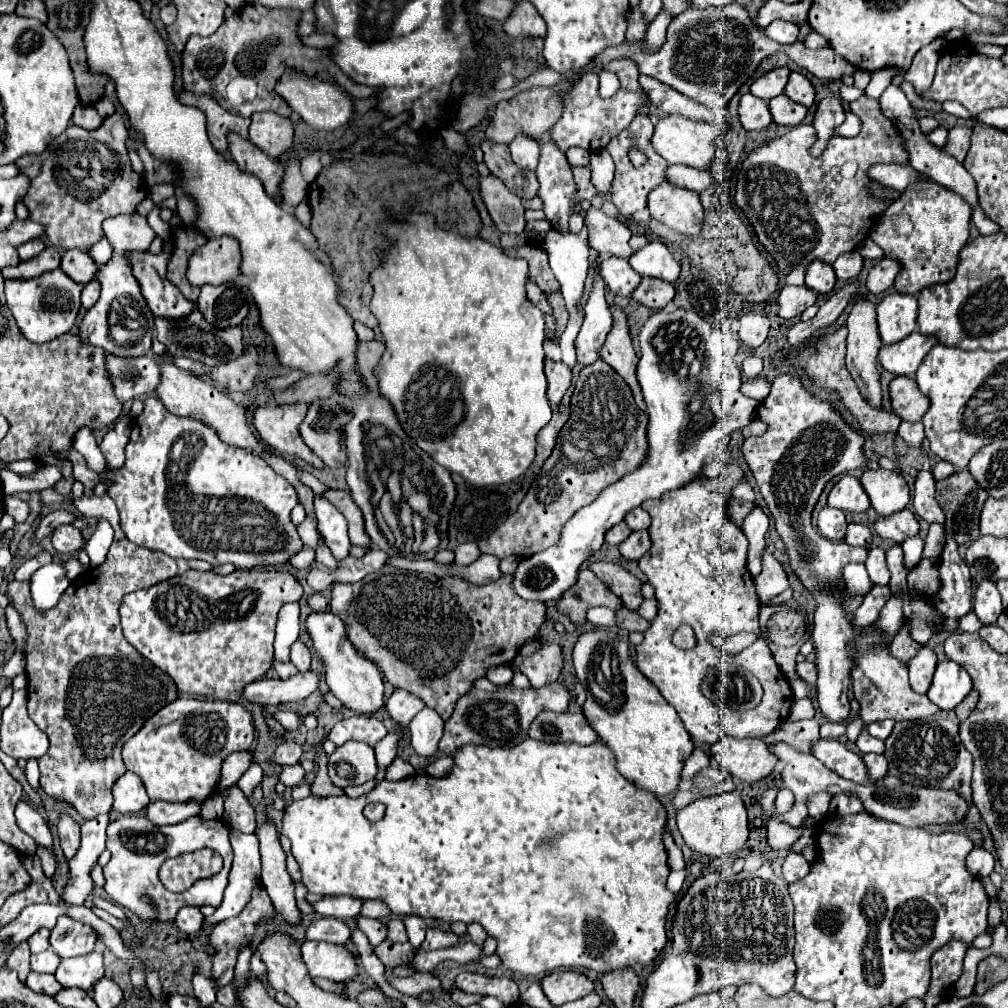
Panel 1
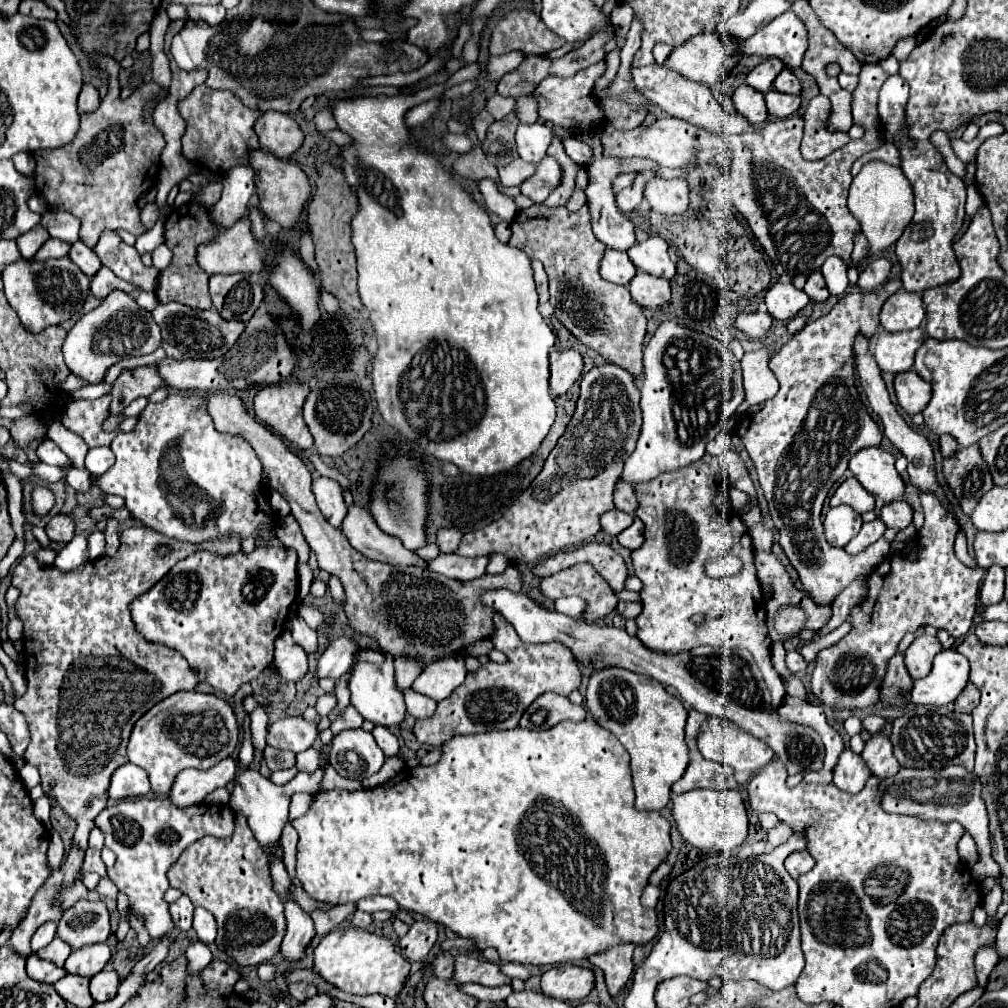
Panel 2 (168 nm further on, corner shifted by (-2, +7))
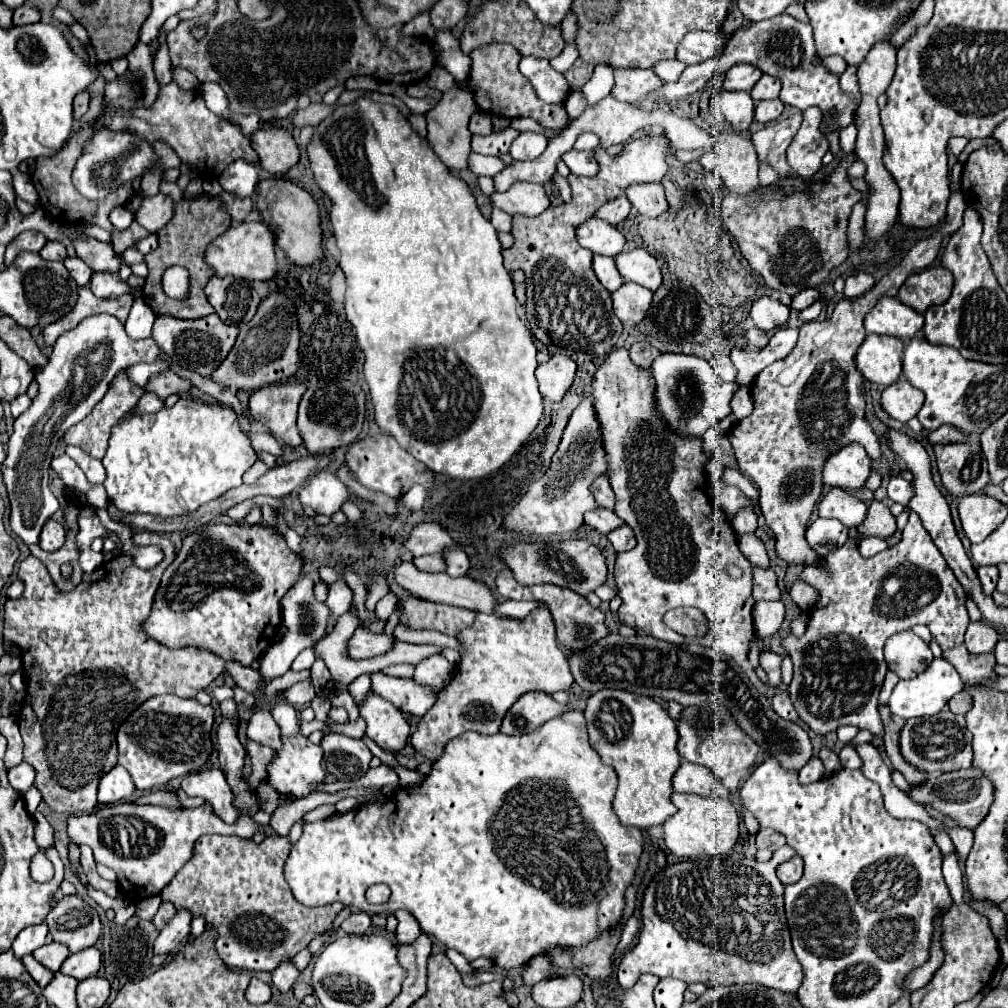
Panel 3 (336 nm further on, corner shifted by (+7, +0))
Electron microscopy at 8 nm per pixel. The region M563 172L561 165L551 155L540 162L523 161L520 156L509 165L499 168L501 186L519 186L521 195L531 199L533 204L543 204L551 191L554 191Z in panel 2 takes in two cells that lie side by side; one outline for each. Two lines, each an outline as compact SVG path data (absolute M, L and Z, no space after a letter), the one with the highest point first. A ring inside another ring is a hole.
M547 155L539 162L534 175L519 185L521 195L531 199L533 204L543 204L551 191L560 185L562 176L561 165Z
M520 156L517 160L510 162L509 165L499 168L501 186L514 187L532 177L538 168L539 162L523 161Z

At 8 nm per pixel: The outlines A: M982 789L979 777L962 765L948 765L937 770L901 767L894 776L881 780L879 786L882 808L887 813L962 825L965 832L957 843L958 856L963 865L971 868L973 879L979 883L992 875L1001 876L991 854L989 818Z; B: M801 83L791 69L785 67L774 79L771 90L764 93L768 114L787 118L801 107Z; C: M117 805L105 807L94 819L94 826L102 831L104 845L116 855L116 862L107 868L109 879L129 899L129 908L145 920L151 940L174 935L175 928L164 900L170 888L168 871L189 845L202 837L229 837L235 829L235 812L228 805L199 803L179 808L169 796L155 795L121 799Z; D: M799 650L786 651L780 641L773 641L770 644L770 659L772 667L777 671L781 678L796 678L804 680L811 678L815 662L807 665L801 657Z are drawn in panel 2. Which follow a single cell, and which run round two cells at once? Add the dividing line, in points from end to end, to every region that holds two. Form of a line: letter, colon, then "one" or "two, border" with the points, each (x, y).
A: two, border (965, 832), (973, 839), (978, 852), (978, 860), (971, 868)
B: two, border (771, 88), (773, 87), (776, 90), (799, 96)
C: one
D: two, border (786, 651), (784, 656), (785, 666), (792, 672), (800, 672), (807, 665)

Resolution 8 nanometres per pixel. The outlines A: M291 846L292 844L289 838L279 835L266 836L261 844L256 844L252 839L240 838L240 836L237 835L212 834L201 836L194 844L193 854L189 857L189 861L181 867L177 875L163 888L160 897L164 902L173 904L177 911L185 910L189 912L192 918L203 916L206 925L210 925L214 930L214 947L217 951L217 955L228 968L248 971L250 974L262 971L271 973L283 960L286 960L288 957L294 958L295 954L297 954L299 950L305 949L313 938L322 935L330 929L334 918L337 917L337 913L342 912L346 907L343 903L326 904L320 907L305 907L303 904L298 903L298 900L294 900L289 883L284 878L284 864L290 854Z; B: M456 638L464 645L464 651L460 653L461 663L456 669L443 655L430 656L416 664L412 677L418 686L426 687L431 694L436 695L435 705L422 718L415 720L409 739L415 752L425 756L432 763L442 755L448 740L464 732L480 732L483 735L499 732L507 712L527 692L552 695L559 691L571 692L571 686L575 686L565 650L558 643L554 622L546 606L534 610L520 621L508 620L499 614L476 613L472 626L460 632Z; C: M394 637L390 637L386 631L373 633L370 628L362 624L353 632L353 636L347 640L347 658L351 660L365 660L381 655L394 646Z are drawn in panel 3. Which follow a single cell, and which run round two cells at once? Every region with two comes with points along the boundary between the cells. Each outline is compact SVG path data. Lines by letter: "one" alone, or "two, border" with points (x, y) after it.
A: one
B: two, border (454, 668), (451, 682), (436, 695)
C: one

